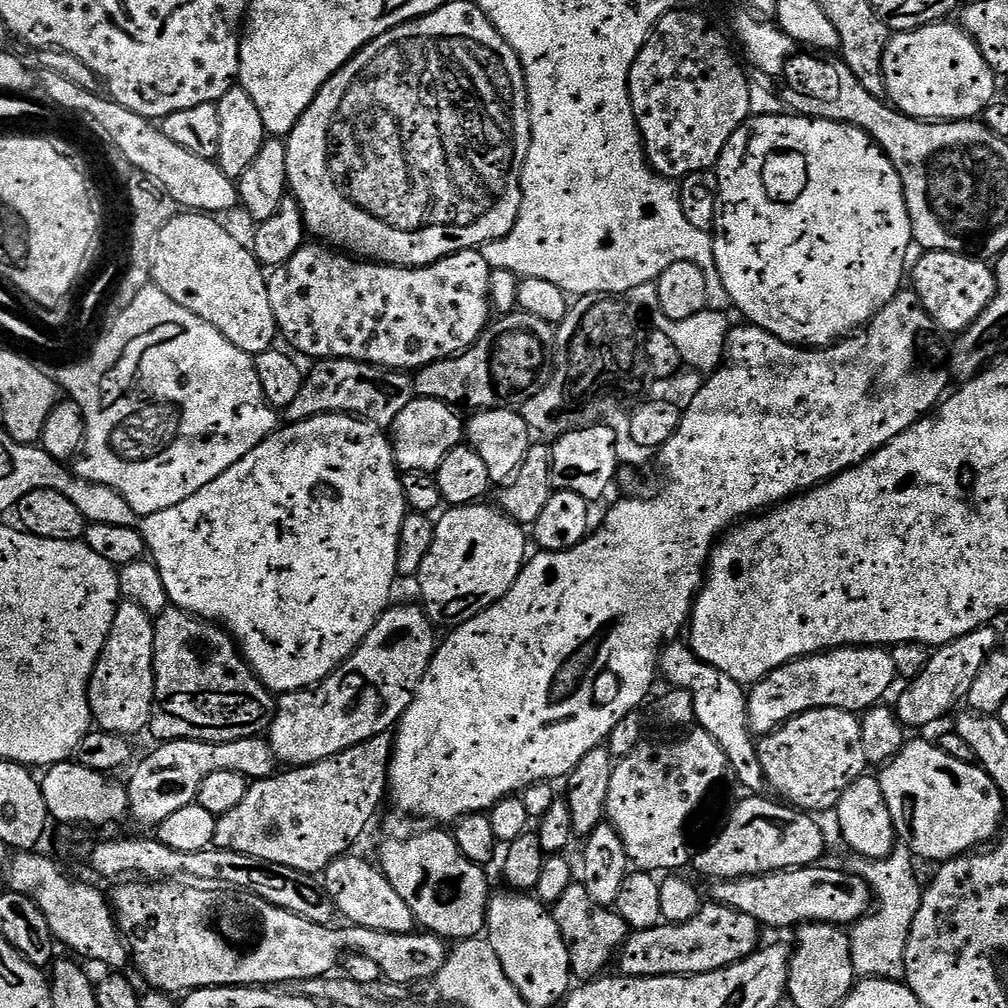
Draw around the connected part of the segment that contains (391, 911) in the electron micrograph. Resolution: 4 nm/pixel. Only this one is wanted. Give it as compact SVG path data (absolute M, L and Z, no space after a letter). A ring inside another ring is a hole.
M356 854L339 856L322 873L322 883L328 897L332 900L333 909L345 916L349 925L370 930L386 930L386 934L406 934L417 927L414 914L402 898L398 898L398 890L390 886L375 863L367 864L359 860Z

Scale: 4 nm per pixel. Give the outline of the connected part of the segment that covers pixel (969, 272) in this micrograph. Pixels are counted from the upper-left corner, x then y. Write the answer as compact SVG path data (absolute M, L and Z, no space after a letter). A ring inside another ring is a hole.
M929 252L910 274L910 284L920 305L930 314L941 333L963 334L990 306L996 293L996 273L987 259L957 252ZM912 280L912 284L911 284Z

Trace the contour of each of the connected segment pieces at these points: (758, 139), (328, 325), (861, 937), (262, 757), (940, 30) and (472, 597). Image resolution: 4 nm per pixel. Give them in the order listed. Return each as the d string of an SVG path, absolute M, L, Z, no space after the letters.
M781 114L778 116L752 116L745 120L742 126L738 126L738 130L734 130L734 134L730 138L730 142L726 142L726 146L720 155L720 161L715 166L715 174L718 178L718 190L720 197L718 198L718 210L716 211L716 226L711 233L712 249L714 250L714 262L718 266L718 274L722 274L722 286L726 286L726 292L730 294L732 299L732 308L740 311L745 316L749 325L766 330L770 334L774 334L780 340L784 340L787 344L797 346L807 346L809 348L823 348L830 344L835 344L837 340L843 340L845 336L855 333L864 327L873 316L877 316L892 299L895 298L897 292L901 291L903 282L906 280L906 273L903 270L905 261L906 246L912 241L912 223L908 217L906 210L906 202L904 201L904 187L898 178L898 170L894 170L894 166L890 162L890 158L882 151L877 144L870 138L870 134L866 134L860 128L855 128L852 124L841 124L839 120L813 120L811 116L801 116L799 114Z
M308 242L304 247L282 266L271 269L267 277L268 293L270 294L270 310L274 310L276 326L282 340L289 344L287 347L293 353L301 352L304 356L312 356L313 361L318 360L357 360L367 364L377 364L383 368L397 370L419 370L428 364L439 360L448 360L451 356L458 356L465 352L477 338L479 338L493 319L492 299L490 298L490 274L492 268L486 262L483 251L467 248L465 252L455 252L438 262L428 264L424 268L399 268L393 264L378 264L365 262L360 258L353 258L348 254L341 254L331 247L320 242Z
M897 846L891 854L881 860L859 861L860 865L854 868L855 875L861 876L872 888L872 895L875 900L874 907L867 916L862 917L859 922L851 925L848 932L850 942L850 958L856 971L857 977L869 980L904 980L904 963L906 962L906 942L910 938L910 930L914 926L914 914L918 914L918 906L924 897L922 883L916 877L912 869L914 857L907 848Z
M264 738L235 740L234 742L222 742L221 744L198 742L197 740L169 740L156 747L160 748L154 749L133 770L132 777L128 780L128 808L132 811L133 818L144 828L155 829L162 822L166 822L166 818L170 818L170 814L178 814L178 810L197 803L202 782L206 782L206 778L218 770L237 772L247 776L249 781L254 781L273 775L278 768L276 755L272 753L272 747Z
M952 22L927 24L909 32L897 32L889 35L884 55L884 81L888 91L887 99L905 116L929 122L974 120L997 99L998 77L986 62L986 58L982 58L982 50L978 50L978 46L968 37L967 32L959 23L948 23Z
M488 502L461 504L449 507L447 511L441 520L435 521L434 543L430 546L430 554L426 554L418 573L421 600L419 603L428 619L436 626L464 624L494 602L498 602L514 586L529 555L528 544L530 548L525 529L511 520L499 507L491 508Z

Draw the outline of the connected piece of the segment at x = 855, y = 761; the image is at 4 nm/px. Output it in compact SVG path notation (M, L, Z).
M815 708L790 718L783 726L775 728L770 735L759 737L756 749L760 765L764 768L767 787L769 789L772 787L777 792L775 795L781 801L809 814L824 812L827 808L835 809L846 786L850 786L850 782L865 775L866 769L869 767L866 753L862 750L860 722L861 717L854 712L834 710L833 708Z

